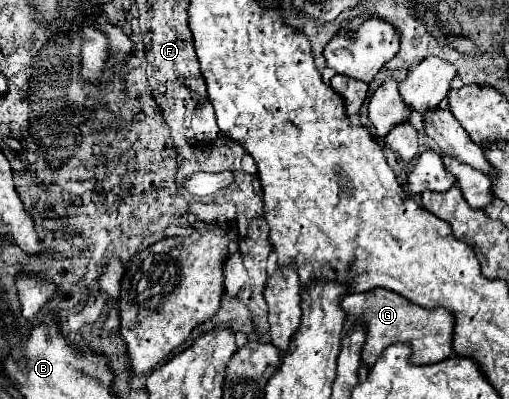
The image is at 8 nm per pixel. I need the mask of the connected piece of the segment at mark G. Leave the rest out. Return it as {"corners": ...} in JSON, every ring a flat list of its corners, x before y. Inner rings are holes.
{"corners":[[371,289,367,293,349,293,341,299,341,309,347,313,347,321,351,327,361,325,367,333,365,345,361,351,361,363,365,369,371,369,379,357,379,353,393,345,405,343,411,347,411,363,439,363,453,355,451,335,453,335,453,315,445,309,423,309,399,293,389,289]]}

